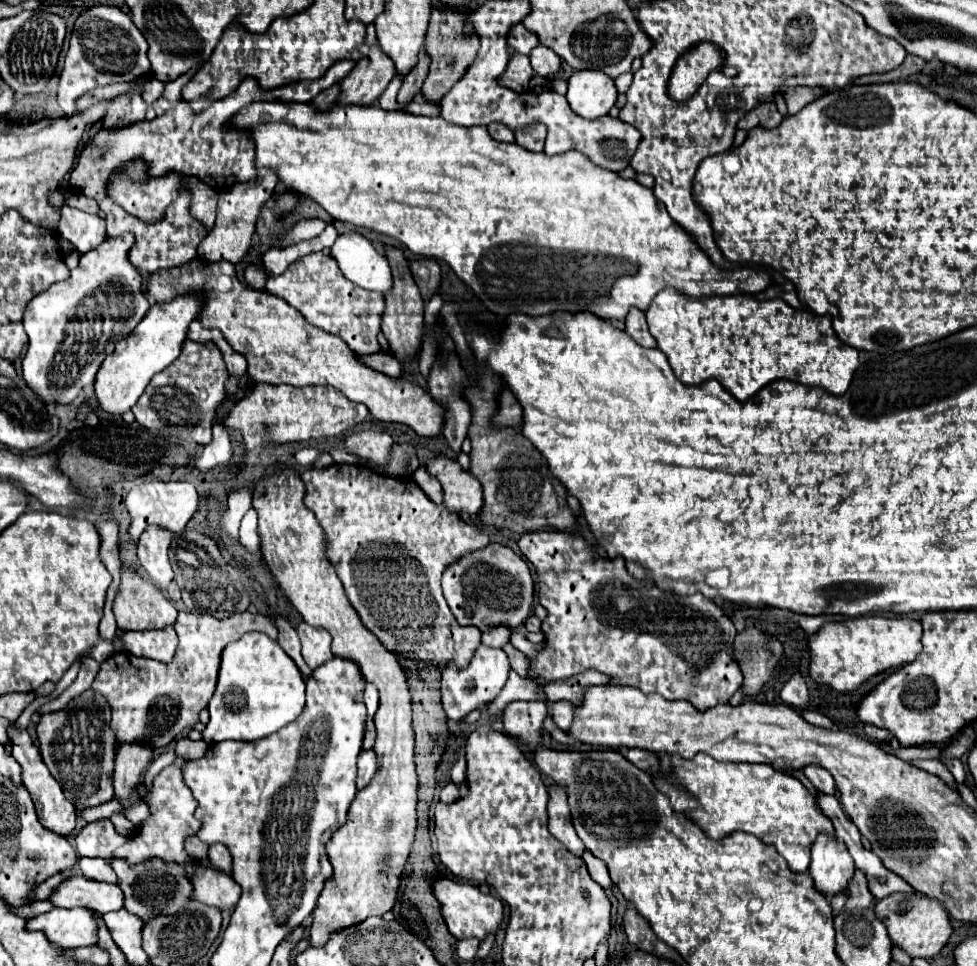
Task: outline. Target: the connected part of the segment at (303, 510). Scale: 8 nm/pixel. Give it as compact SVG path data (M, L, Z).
M284 470L262 480L254 492L254 510L258 512L264 560L286 598L306 624L328 630L334 656L356 662L364 680L374 684L380 692L380 706L374 716L378 770L370 784L356 792L348 810L348 820L326 844L334 876L326 882L316 902L310 926L310 944L322 946L332 930L354 926L370 916L382 916L394 906L400 876L416 832L418 780L410 692L398 658L364 628L344 594L334 566L324 556L324 530L314 512L304 504L304 484L298 474L294 470Z

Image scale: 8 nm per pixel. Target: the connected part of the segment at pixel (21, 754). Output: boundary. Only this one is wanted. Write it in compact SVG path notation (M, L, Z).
M10 724L8 728L8 736L12 738L12 756L16 758L16 762L20 762L22 766L22 774L24 774L24 784L32 796L32 802L36 806L36 814L40 816L40 822L44 826L48 826L52 832L60 834L60 836L66 836L74 826L76 826L76 808L64 798L60 786L54 782L48 766L44 764L42 756L40 756L40 750L34 746L32 738L28 736L28 732L16 732L14 726Z

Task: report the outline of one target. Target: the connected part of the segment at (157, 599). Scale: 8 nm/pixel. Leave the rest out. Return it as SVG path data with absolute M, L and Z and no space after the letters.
M122 566L122 582L116 592L112 612L114 612L116 624L118 624L116 636L120 636L128 630L156 630L156 628L172 626L176 622L176 614L178 614L174 604L166 598L166 594L162 590L156 590L156 586L152 586L152 582L148 582L148 578L136 574L134 570L130 570L126 566Z

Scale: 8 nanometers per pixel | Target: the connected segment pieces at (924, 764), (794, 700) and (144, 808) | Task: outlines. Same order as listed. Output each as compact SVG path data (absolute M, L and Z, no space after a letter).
M925 759L925 760L912 760L909 761L910 764L922 768L923 770L926 770L927 772L934 774L941 779L943 779L947 785L949 785L952 789L957 790L956 788L956 782L953 777L953 775L949 772L947 767L938 759Z
M794 674L788 682L784 684L782 690L780 690L779 697L782 698L782 702L790 706L796 706L796 708L808 708L808 688L806 688L806 682L800 674Z
M139 799L126 808L124 815L133 824L139 825L150 816L150 811L147 804L142 799Z

